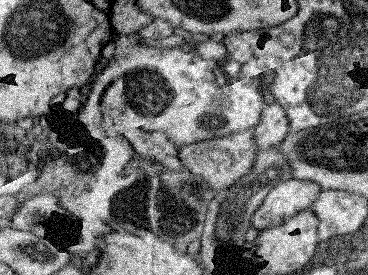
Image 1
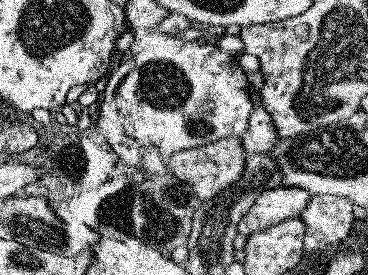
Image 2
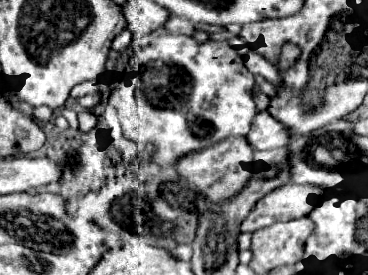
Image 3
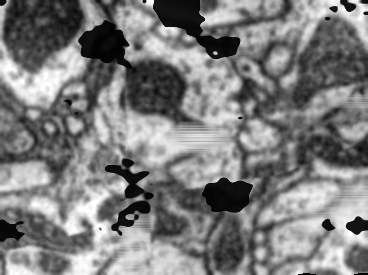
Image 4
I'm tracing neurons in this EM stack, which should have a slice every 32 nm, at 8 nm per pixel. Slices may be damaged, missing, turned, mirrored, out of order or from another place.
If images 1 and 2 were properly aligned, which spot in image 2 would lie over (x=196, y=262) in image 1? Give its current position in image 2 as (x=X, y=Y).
(x=180, y=269)

